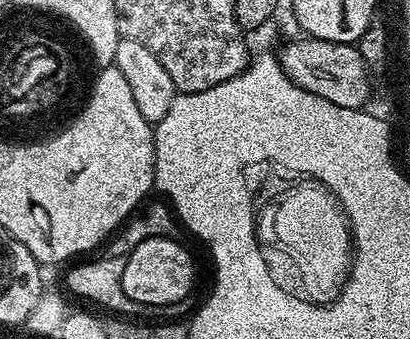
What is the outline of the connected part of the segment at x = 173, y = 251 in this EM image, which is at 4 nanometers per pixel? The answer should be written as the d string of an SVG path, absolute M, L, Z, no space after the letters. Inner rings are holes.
M169 236L148 238L148 242L140 242L136 250L125 257L124 294L132 298L132 302L140 302L146 308L165 310L169 304L178 304L190 292L194 284L194 260L190 252L177 239Z

